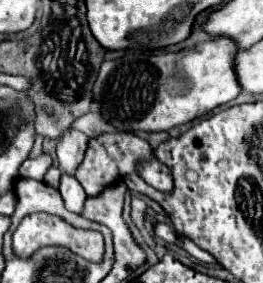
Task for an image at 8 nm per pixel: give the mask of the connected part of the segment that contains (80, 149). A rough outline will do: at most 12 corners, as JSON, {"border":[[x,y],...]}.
{"border":[[68,128],[58,140],[58,168],[74,174],[84,158],[88,136]]}

